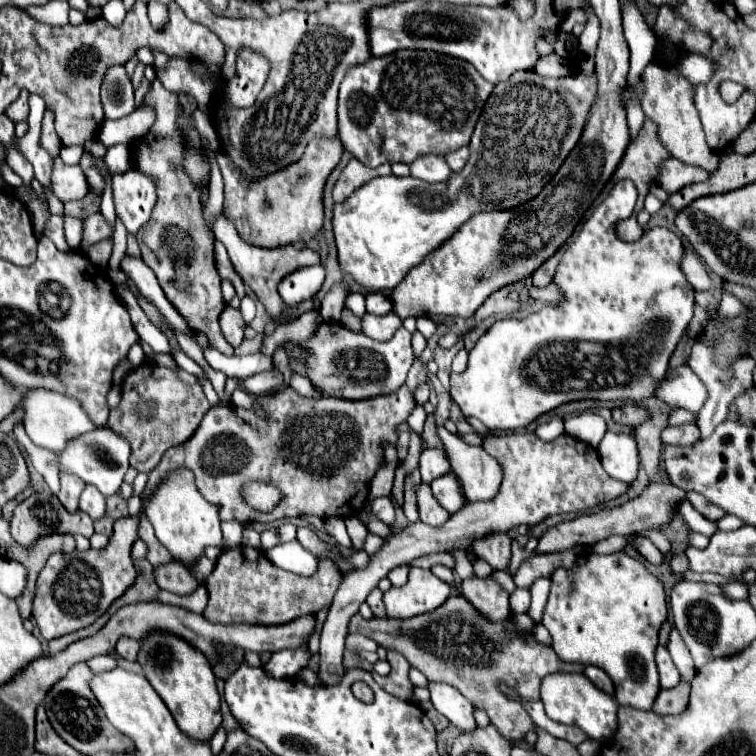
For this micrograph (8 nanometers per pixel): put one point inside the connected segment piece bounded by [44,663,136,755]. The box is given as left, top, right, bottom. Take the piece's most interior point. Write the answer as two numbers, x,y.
74,712

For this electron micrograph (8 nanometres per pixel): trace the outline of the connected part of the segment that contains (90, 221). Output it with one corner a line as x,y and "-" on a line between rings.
100,213
82,219
82,247
80,251
86,253
86,249
94,243
98,243
98,239
110,239
112,237
112,229
106,225
104,217

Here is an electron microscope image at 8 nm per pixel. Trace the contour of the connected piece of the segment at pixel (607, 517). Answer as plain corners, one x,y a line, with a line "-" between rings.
652,483
644,489
642,495
630,499
628,503
614,507
614,509
602,509
592,515
582,515
572,521
558,523
554,527
548,527
540,539
536,553
554,553
554,551
566,551
576,545
594,545
610,535
630,535
642,529
658,529
660,525
670,521
670,513
674,511
674,503
678,499
684,499
684,491
670,485
670,483

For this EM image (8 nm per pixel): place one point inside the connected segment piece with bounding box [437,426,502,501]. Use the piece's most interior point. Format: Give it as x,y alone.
480,475

